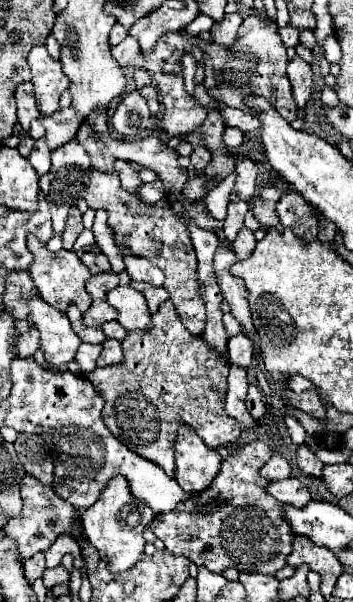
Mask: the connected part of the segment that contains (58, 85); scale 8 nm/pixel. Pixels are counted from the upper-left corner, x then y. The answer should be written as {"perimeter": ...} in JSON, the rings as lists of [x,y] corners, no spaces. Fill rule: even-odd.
{"perimeter":[[[35,45],[29,53],[29,67],[33,71],[35,99],[43,115],[51,115],[59,109],[59,97],[69,87],[69,79],[63,73],[61,61],[47,53],[45,45]]]}

